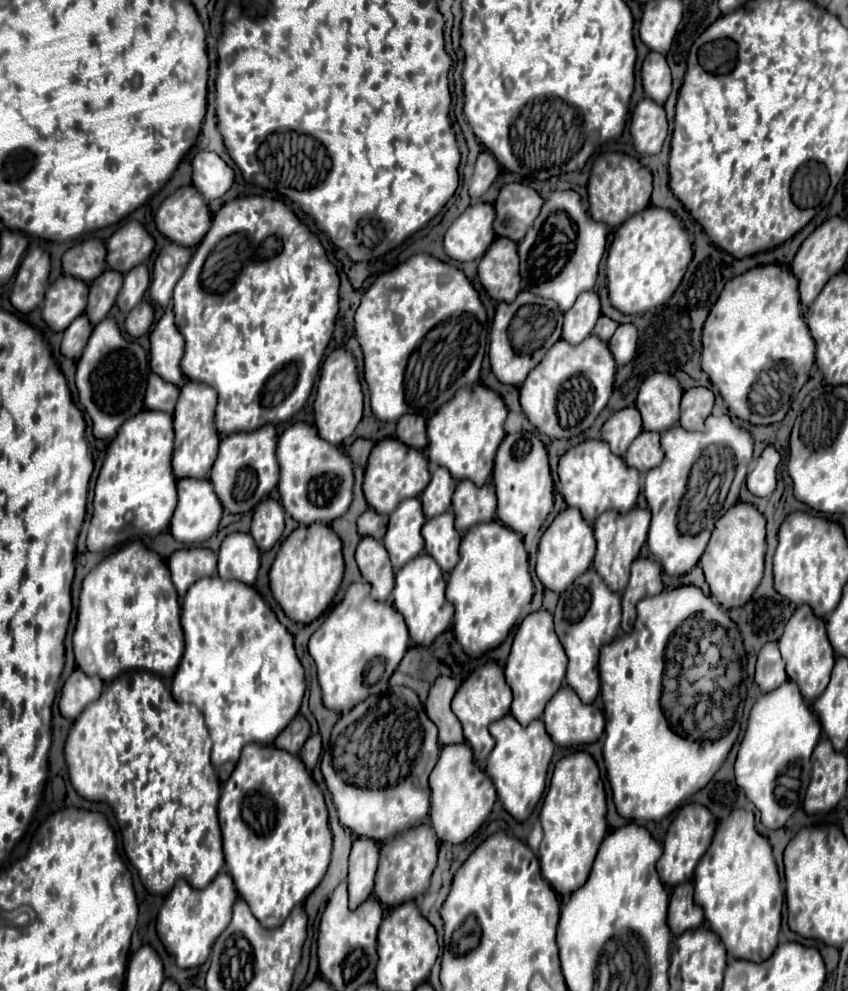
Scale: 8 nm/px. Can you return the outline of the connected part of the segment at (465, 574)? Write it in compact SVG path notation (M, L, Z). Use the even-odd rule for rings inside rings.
M497 520L471 526L463 536L459 562L449 574L445 596L455 608L453 630L467 654L481 656L489 648L499 646L533 596L529 560L521 534Z

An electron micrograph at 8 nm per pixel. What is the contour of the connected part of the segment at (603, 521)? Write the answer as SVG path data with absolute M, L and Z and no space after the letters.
M633 508L627 514L607 510L595 520L593 530L595 530L595 538L597 538L597 552L595 552L593 568L599 572L603 582L613 592L623 592L623 588L627 586L627 576L629 576L631 562L637 558L643 542L647 540L649 520L651 520L651 512L647 508Z

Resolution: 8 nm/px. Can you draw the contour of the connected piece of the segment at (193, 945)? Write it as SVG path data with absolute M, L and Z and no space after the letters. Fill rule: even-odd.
M219 872L201 890L193 888L187 880L175 882L173 890L169 892L165 904L159 910L157 932L179 968L201 966L207 960L211 944L217 940L219 932L223 932L223 928L227 928L231 920L231 908L235 900L237 900L237 890L233 878L227 872Z

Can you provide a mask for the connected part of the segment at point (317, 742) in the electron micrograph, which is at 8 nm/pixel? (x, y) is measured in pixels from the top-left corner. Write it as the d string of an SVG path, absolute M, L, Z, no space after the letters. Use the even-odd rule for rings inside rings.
M311 734L311 736L307 738L307 742L305 742L305 746L301 748L299 756L301 756L303 764L305 764L309 770L313 770L313 766L315 766L317 760L319 760L319 754L321 754L321 736L319 736L319 734Z

